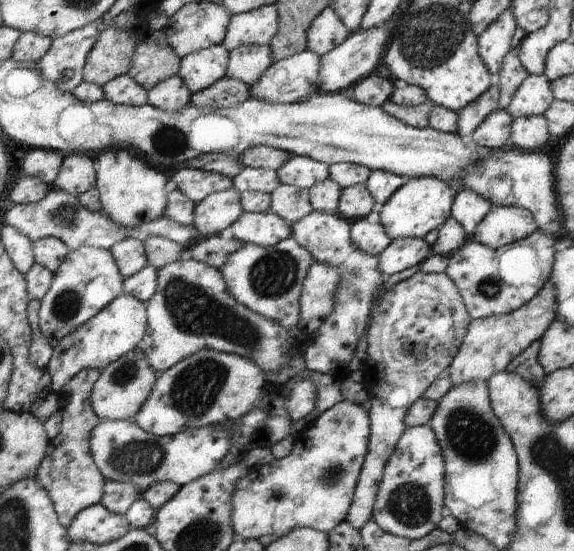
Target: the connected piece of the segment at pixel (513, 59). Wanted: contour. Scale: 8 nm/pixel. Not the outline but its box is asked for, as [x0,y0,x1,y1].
[496,47,528,110]

